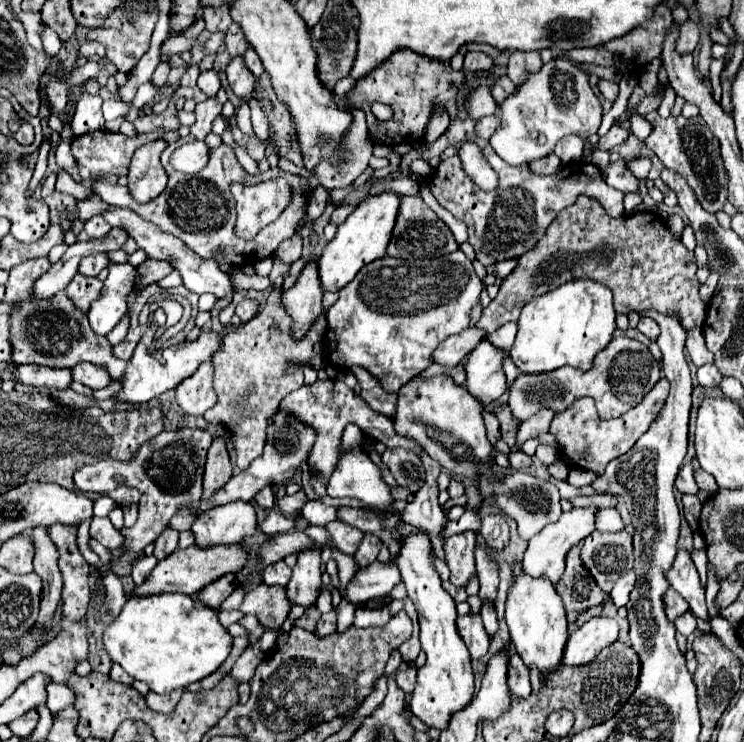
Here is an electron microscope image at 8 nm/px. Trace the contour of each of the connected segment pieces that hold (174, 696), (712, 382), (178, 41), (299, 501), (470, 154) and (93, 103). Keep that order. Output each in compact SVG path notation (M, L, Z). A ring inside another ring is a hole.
M174 690L172 694L166 694L166 696L148 692L148 694L146 694L146 704L148 704L148 708L152 708L152 710L156 710L156 712L170 714L170 712L174 710L174 706L178 704L180 694L182 694L182 690Z
M704 364L704 366L698 368L698 382L702 386L714 388L720 382L720 378L722 378L722 374L718 372L718 368L714 364Z
M200 16L198 22L194 22L192 28L188 28L182 36L172 36L162 42L160 46L160 56L172 56L172 54L182 54L186 52L198 38L198 34L205 29L205 20Z
M300 490L300 492L296 492L294 496L284 496L282 500L278 500L278 508L280 508L282 514L294 516L296 512L300 512L300 510L304 508L306 502L308 502L308 498L306 498L306 494Z
M466 142L458 152L464 172L484 190L496 190L496 172L490 168L490 164L484 160L484 154L478 144Z
M82 94L74 106L74 114L72 114L72 134L80 136L80 134L88 134L92 130L102 130L104 128L104 118L102 118L102 98L98 96L90 96L90 94Z

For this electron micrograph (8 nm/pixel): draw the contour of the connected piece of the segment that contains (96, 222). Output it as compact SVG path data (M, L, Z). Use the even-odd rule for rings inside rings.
M92 216L90 220L84 222L84 230L90 238L102 238L112 230L112 226L104 220L104 216Z

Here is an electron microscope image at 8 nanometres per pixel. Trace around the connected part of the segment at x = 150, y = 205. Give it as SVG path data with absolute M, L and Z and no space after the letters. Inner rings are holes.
M222 144L220 148L214 148L212 154L210 154L208 166L202 172L194 174L194 176L182 176L182 172L176 172L168 164L164 168L168 172L168 186L160 196L156 196L154 200L150 200L146 204L138 204L130 196L126 186L118 186L110 178L92 182L92 192L98 194L106 204L120 206L120 208L130 208L136 214L140 214L144 220L156 224L160 230L178 236L188 248L192 248L204 260L214 260L214 254L218 250L222 250L224 260L232 266L248 266L248 264L256 264L256 262L272 256L276 252L276 248L280 246L280 242L294 234L294 228L296 228L298 220L304 216L304 188L300 184L300 176L285 172L279 167L270 168L268 171L258 174L258 176L252 176L240 166L240 162L234 156L234 150L226 144ZM278 176L286 178L292 188L290 204L280 214L278 220L272 222L270 226L262 228L256 234L254 240L238 238L234 234L234 200L232 200L232 194L230 194L230 184L232 182L256 184L256 182Z

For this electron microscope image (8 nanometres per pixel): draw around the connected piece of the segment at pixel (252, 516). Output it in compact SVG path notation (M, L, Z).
M230 502L204 512L190 532L198 548L216 544L238 544L256 532L256 512L252 502Z

